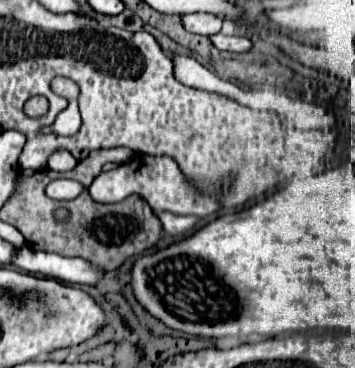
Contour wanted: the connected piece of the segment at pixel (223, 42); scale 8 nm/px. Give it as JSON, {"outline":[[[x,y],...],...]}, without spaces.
{"outline":[[[218,33],[218,35],[212,35],[210,39],[212,39],[212,43],[214,43],[220,51],[244,53],[244,51],[250,51],[252,45],[254,45],[248,37],[240,37],[240,35],[224,35],[224,33]]]}

